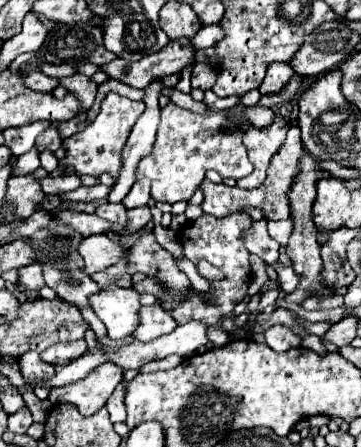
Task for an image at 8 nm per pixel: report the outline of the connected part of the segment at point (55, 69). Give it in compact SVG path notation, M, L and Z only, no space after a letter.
M41 62L39 70L51 78L63 78L63 76L73 76L75 74L75 66L69 64L49 64L49 62Z

